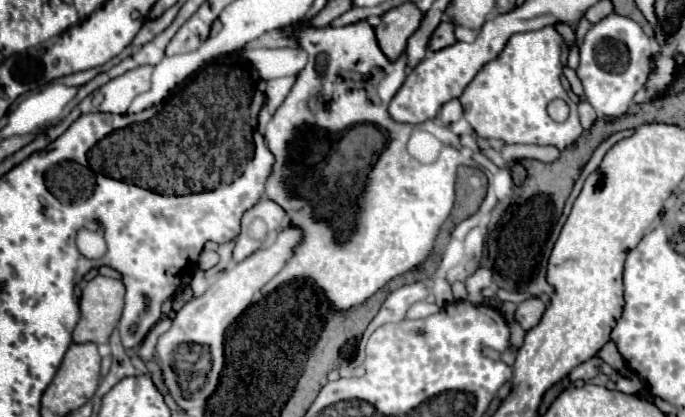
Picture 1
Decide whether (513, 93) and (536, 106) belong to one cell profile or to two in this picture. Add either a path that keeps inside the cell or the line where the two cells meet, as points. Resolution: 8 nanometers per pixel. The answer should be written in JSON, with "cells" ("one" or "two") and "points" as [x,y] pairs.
{"cells":"one","points":[[524,104]]}

